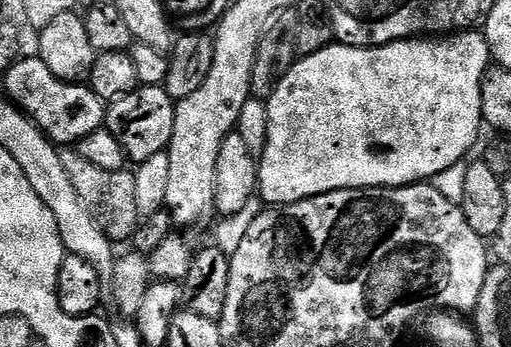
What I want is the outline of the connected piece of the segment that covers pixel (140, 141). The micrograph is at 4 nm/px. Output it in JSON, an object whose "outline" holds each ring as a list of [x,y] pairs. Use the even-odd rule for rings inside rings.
{"outline":[[[139,85],[132,93],[115,99],[106,109],[105,127],[120,146],[124,148],[127,160],[137,165],[148,161],[148,157],[156,157],[156,153],[167,150],[172,141],[172,129],[176,125],[176,104],[168,97],[165,86],[143,87]]]}

